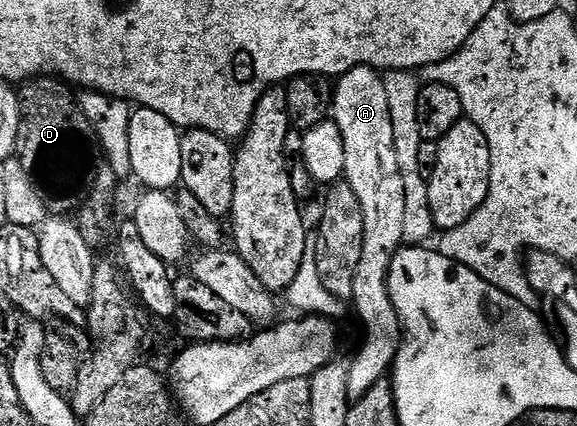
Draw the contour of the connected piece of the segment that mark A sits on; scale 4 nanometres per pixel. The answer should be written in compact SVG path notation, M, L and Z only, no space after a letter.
M357 66L341 75L332 90L332 121L337 124L344 140L344 182L351 186L352 192L359 198L363 210L364 232L363 251L359 267L356 268L352 305L360 321L366 325L366 339L358 346L354 359L349 359L347 372L347 396L357 400L372 388L372 384L383 381L394 365L400 345L400 327L398 313L390 302L390 293L386 291L386 274L390 271L392 260L403 245L404 236L404 180L394 147L392 136L392 116L388 116L388 92L384 92L383 75L368 66Z

